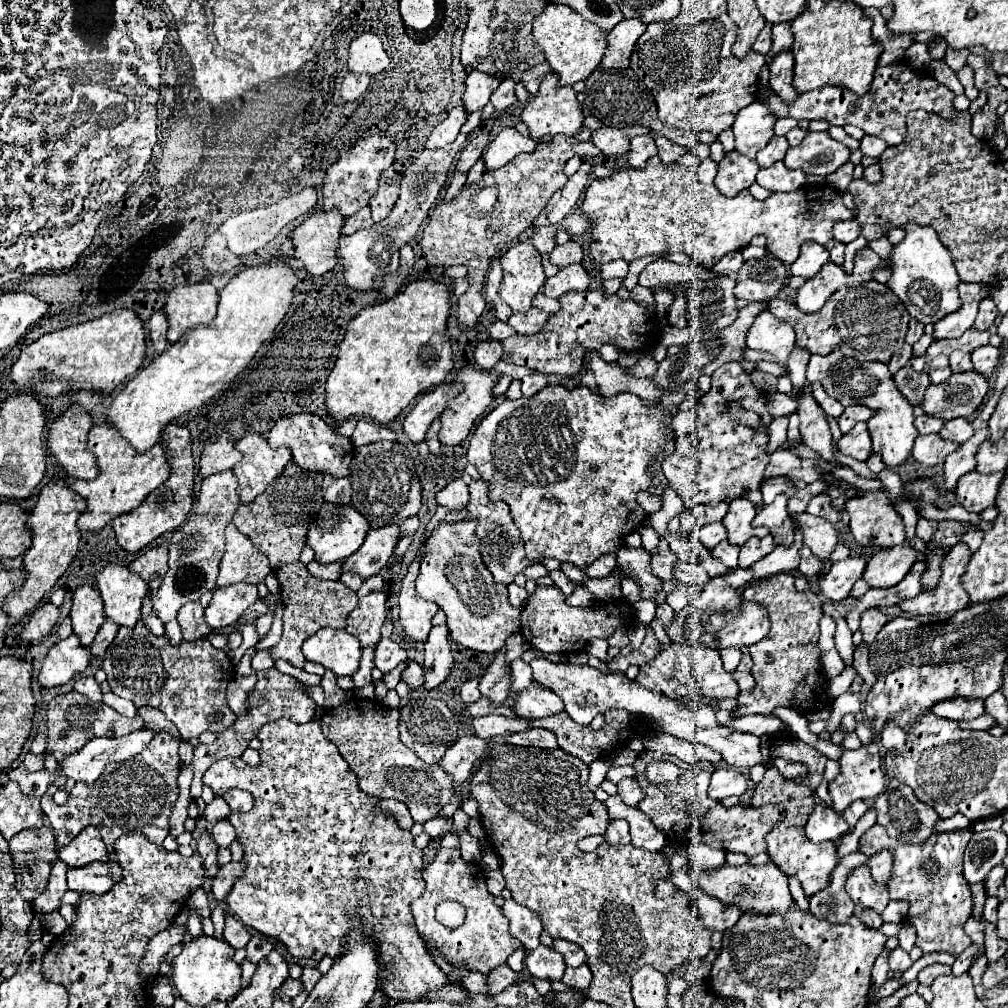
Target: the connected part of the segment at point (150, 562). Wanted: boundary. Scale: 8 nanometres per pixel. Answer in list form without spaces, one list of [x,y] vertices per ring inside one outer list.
[[[157,546],[141,554],[131,566],[131,572],[137,572],[151,590],[157,590],[167,574],[167,546]]]

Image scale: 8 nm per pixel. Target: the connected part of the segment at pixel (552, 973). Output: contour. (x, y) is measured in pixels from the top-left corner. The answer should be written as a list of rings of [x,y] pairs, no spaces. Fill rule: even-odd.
[[[539,944],[535,950],[527,952],[525,966],[531,972],[531,976],[547,978],[547,980],[561,980],[565,972],[565,962],[559,952],[553,952],[553,948]]]

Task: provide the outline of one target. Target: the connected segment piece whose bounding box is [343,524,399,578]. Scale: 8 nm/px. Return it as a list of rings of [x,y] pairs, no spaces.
[[[385,524],[381,528],[369,530],[359,552],[351,554],[343,562],[343,570],[351,570],[361,578],[369,578],[379,574],[381,568],[387,566],[393,550],[399,542],[399,524]]]

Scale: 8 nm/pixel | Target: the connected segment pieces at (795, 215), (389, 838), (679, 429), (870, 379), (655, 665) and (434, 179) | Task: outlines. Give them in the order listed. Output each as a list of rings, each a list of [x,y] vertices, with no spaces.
[[[659,156],[649,158],[643,170],[629,168],[629,170],[621,170],[619,174],[613,174],[611,178],[593,180],[585,192],[581,210],[591,220],[591,234],[593,234],[591,254],[593,254],[593,260],[599,264],[605,264],[617,258],[625,258],[627,262],[631,262],[635,258],[651,256],[651,254],[683,252],[695,264],[713,266],[725,254],[745,248],[753,236],[763,234],[767,238],[767,250],[789,266],[797,260],[797,252],[805,240],[813,240],[825,246],[833,238],[833,224],[839,220],[853,218],[853,212],[843,206],[841,192],[823,184],[805,184],[803,188],[795,192],[771,194],[767,200],[753,198],[749,190],[743,190],[739,196],[727,198],[715,188],[715,184],[699,182],[693,170],[685,168],[679,162],[663,164]]]
[[[279,718],[265,724],[259,730],[259,738],[263,744],[259,766],[249,766],[241,758],[221,758],[203,776],[203,784],[211,786],[215,796],[223,796],[231,788],[241,788],[251,792],[255,800],[249,812],[231,812],[227,816],[237,830],[245,862],[245,872],[235,880],[225,898],[231,914],[245,926],[281,942],[293,958],[311,958],[315,962],[323,956],[339,958],[353,930],[373,934],[379,966],[391,964],[391,972],[383,980],[383,992],[389,998],[463,1002],[469,992],[459,984],[447,982],[443,970],[427,954],[423,938],[415,932],[409,906],[423,894],[425,882],[421,878],[423,854],[413,844],[413,834],[395,826],[391,814],[375,812],[379,800],[359,788],[355,774],[347,768],[335,744],[323,736],[317,720],[297,724]]]
[[[731,362],[711,376],[711,390],[695,408],[673,416],[671,426],[675,430],[677,448],[663,462],[663,474],[667,476],[669,486],[681,496],[685,508],[731,502],[731,496],[747,496],[755,508],[763,508],[761,482],[765,480],[765,468],[769,464],[769,436],[765,432],[751,432],[745,424],[735,424],[735,420],[729,420],[727,412],[723,412],[723,404],[737,402],[741,408],[759,412],[759,416],[763,416],[763,424],[771,424],[773,416],[767,412],[763,396],[765,394],[753,386],[751,376],[743,366],[739,362]]]
[[[835,350],[829,356],[819,358],[819,364],[811,366],[811,368],[817,370],[817,372],[809,372],[807,370],[807,380],[809,382],[821,382],[823,388],[825,388],[825,392],[831,398],[839,400],[843,406],[865,404],[865,406],[873,408],[875,412],[883,412],[885,410],[885,415],[873,415],[871,420],[867,422],[871,440],[873,440],[873,450],[877,454],[881,454],[881,460],[887,466],[905,464],[907,458],[911,456],[913,442],[915,442],[915,438],[919,434],[917,428],[915,428],[915,424],[913,424],[913,420],[915,420],[915,414],[913,414],[915,408],[897,390],[897,386],[891,380],[891,374],[889,374],[887,366],[881,364],[881,362],[863,362],[857,368],[851,370],[851,378],[839,382],[839,352]]]
[[[687,644],[667,646],[651,664],[645,664],[639,668],[635,682],[667,696],[669,700],[681,700],[685,704],[691,704],[693,700],[699,700],[701,696],[715,698],[715,700],[735,698],[741,692],[737,682],[733,680],[733,676],[723,670],[717,650],[711,650],[707,646],[687,648]]]
[[[459,134],[455,142],[451,142],[447,148],[441,150],[423,150],[421,156],[405,170],[403,180],[401,180],[401,194],[391,210],[391,214],[375,224],[369,230],[359,230],[351,236],[343,236],[339,242],[339,256],[343,262],[343,276],[345,276],[345,286],[357,290],[357,292],[367,292],[377,286],[377,282],[395,272],[399,266],[399,248],[411,240],[415,240],[417,230],[421,222],[427,218],[429,208],[435,204],[439,190],[443,188],[449,168],[457,156],[459,150],[465,146],[465,134]]]

